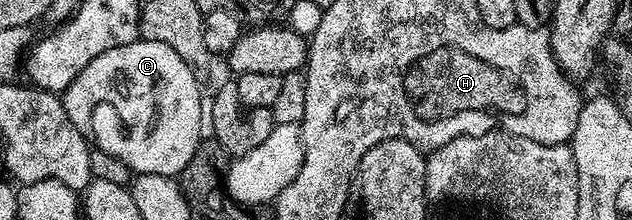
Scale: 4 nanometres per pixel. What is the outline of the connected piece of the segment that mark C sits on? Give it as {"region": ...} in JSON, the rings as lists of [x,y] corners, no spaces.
{"region":[[[139,39],[124,47],[112,47],[112,51],[104,51],[104,55],[96,55],[96,59],[72,79],[61,99],[68,119],[72,119],[76,131],[80,131],[93,148],[111,153],[135,174],[174,177],[181,174],[188,159],[200,149],[198,136],[202,133],[202,125],[204,129],[204,101],[202,105],[198,81],[188,63],[184,63],[172,47],[159,41]]]}

